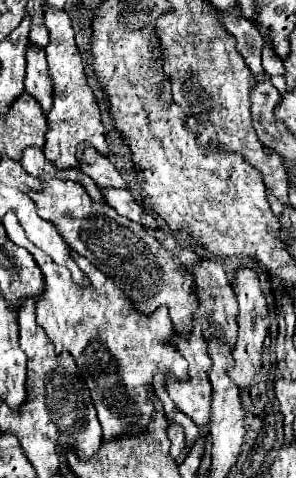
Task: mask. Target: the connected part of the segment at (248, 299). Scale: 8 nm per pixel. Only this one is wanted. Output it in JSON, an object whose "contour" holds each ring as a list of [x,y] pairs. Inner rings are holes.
{"contour":[[[241,263],[235,269],[231,287],[233,287],[233,293],[239,303],[239,311],[235,317],[237,325],[239,325],[239,337],[231,352],[234,365],[228,368],[227,373],[232,381],[235,381],[241,389],[245,389],[247,383],[261,373],[261,347],[263,347],[263,339],[267,337],[271,321],[269,321],[269,307],[267,307],[267,301],[265,301],[261,283],[259,283],[259,273],[255,269]]]}

